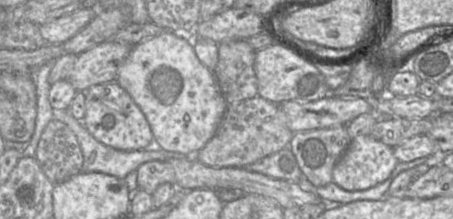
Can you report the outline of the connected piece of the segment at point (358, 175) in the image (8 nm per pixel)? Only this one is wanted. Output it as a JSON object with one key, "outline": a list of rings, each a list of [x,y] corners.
{"outline":[[[361,135],[351,140],[337,161],[332,181],[347,191],[369,189],[385,181],[397,164],[392,147]]]}

